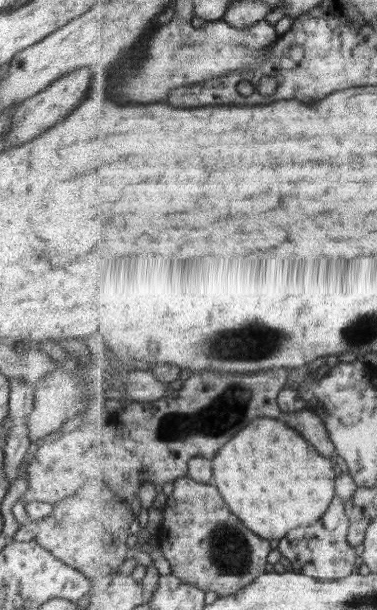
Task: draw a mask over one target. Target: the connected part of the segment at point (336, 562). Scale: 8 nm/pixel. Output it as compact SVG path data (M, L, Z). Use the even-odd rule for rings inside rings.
M338 496L330 511L320 522L294 529L286 539L281 540L279 549L291 561L293 571L297 573L308 574L322 580L350 577L360 573L360 567L354 565L358 563L356 546L348 541L351 528L352 519L347 510L347 501L342 496Z

